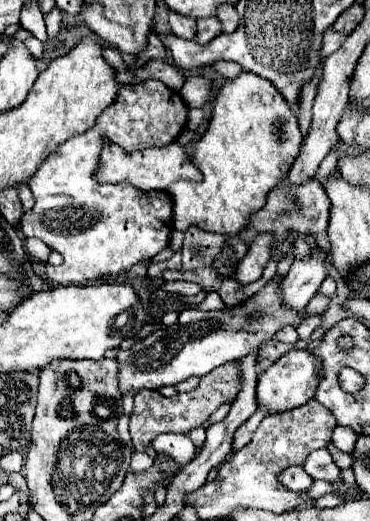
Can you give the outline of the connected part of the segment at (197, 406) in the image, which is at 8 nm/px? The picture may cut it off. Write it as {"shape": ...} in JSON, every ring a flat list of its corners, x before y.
{"shape":[[228,362,216,368,212,374,200,378,200,384,186,394,176,394,172,398,164,398,156,390,140,390,134,394,134,412,130,414,130,434,132,444,138,452,144,452,150,442,166,432,172,434,190,434,192,428,202,426,202,422,218,410,224,402,234,402,242,388,242,376,236,362]]}

